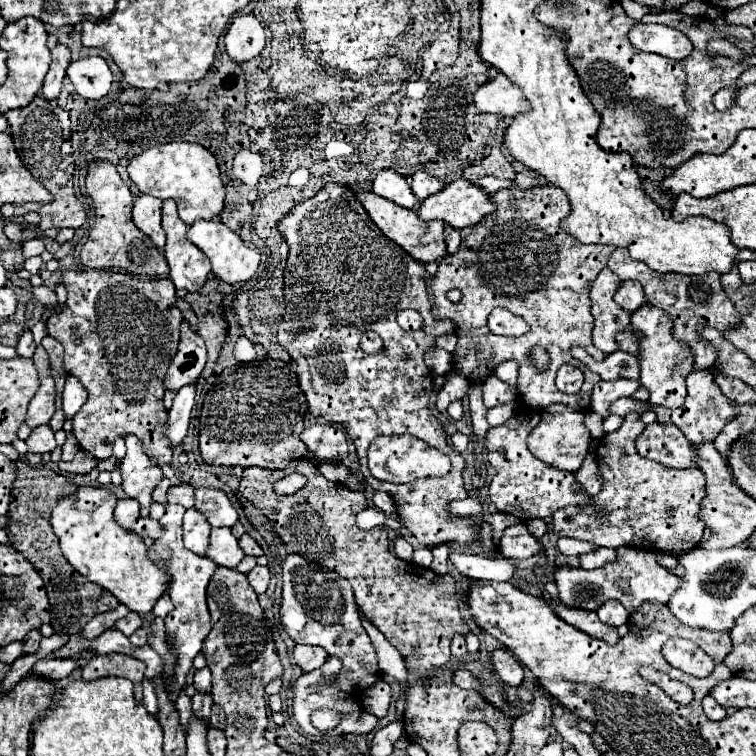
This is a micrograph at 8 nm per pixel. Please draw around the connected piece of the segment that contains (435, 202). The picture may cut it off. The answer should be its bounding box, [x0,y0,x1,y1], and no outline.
[418,179,494,229]

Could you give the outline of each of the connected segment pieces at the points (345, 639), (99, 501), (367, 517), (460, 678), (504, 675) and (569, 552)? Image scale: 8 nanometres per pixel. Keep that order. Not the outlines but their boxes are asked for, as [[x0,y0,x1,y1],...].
[[280,555,382,697],[50,487,170,615],[356,507,401,530],[452,669,476,689],[494,651,524,687],[558,537,594,557]]

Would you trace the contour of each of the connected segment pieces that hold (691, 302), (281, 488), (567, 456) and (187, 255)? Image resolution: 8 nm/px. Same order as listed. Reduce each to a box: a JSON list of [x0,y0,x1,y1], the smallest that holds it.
[[608,249,740,369],[274,473,306,495],[528,403,592,473],[162,199,210,291]]

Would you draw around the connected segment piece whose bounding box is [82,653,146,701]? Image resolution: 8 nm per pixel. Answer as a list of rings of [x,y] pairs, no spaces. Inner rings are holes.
[[[108,653],[94,657],[82,671],[84,681],[94,681],[98,677],[126,677],[134,683],[136,699],[142,701],[142,681],[144,681],[144,661],[130,655]]]

